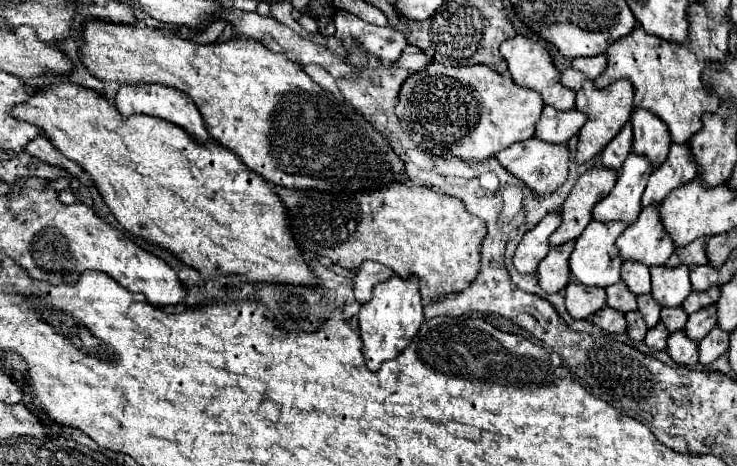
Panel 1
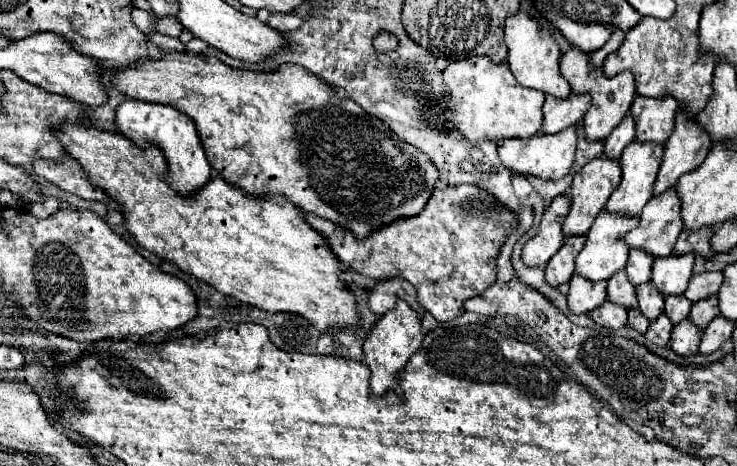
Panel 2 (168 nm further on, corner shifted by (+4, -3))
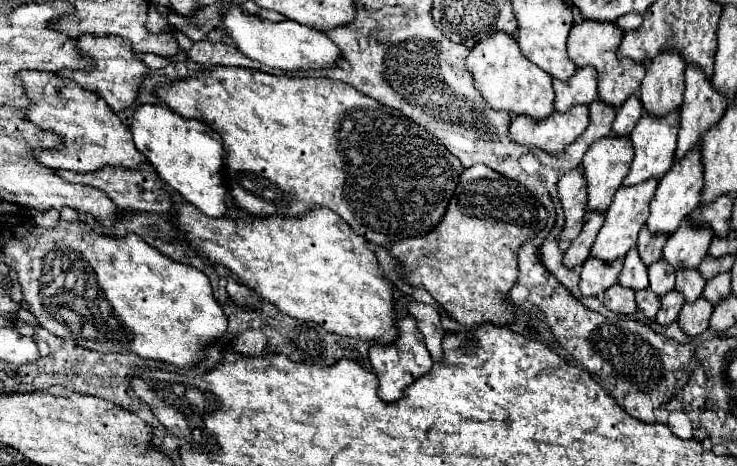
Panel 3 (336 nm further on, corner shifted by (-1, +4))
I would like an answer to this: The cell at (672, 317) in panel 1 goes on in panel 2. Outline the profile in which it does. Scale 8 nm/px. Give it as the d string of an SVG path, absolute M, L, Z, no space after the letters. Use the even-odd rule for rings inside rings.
M667 296L665 298L665 314L673 324L679 324L687 318L691 310L691 302L685 296Z

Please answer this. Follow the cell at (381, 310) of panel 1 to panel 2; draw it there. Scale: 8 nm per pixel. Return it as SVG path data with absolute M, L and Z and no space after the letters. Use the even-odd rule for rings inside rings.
M397 300L395 308L385 312L375 326L369 330L367 340L363 342L363 354L365 354L365 364L371 370L371 392L381 396L389 388L397 388L397 374L399 370L407 364L407 360L421 348L423 342L423 330L421 330L421 320L415 314L415 310L405 302Z

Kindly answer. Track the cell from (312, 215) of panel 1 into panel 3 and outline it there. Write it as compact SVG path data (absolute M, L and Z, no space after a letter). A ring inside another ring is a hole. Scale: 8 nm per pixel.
M472 165L472 167L468 167L468 169L462 171L460 183L458 183L458 189L456 189L456 195L452 197L450 205L448 205L448 211L446 211L446 215L444 215L444 219L442 219L442 223L440 223L432 233L428 233L428 235L414 237L414 239L404 239L404 241L394 243L394 247L390 249L390 253L394 255L394 259L396 259L398 263L402 263L402 267L406 267L406 281L408 281L410 285L414 285L414 287L424 285L424 289L426 289L426 291L450 313L450 317L456 319L458 323L462 323L462 325L492 323L492 325L500 325L500 327L502 327L502 325L508 325L508 323L512 323L512 321L516 319L516 307L506 301L506 295L510 293L510 289L512 289L512 287L516 285L516 281L518 281L518 249L522 247L524 241L530 241L532 237L536 237L536 235L546 227L546 221L548 221L548 211L546 211L546 207L544 207L526 187L522 187L522 185L520 185L518 181L514 181L514 179L508 179L508 177L492 171L492 169L486 167L486 165Z

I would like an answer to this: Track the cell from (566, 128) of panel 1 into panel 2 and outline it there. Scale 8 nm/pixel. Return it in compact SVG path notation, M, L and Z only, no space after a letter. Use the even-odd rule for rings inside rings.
M571 94L565 100L545 96L541 132L543 134L557 134L557 132L561 132L565 128L581 124L581 120L583 120L585 112L589 110L589 106L591 106L589 96Z

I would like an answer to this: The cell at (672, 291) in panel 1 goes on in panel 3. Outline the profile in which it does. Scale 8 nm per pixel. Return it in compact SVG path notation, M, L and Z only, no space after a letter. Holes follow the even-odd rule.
M686 217L678 227L678 233L672 233L664 245L664 259L674 265L674 269L684 267L698 267L700 261L708 253L708 245L714 237L712 227L706 225L692 225Z

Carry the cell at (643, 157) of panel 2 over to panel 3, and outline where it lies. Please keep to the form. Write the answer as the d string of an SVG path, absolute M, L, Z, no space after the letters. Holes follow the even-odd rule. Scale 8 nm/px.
M678 111L668 113L668 117L654 117L650 113L644 113L644 117L634 127L634 133L630 133L630 139L634 145L634 161L632 161L630 173L624 179L624 185L638 185L652 177L662 179L664 173L674 163L676 137L678 137Z

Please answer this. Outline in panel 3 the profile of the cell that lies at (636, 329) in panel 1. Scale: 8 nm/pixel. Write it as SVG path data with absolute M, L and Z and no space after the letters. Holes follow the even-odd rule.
M650 287L636 291L636 303L638 303L638 309L644 311L644 315L648 319L654 319L656 313L658 313L658 309L660 309L660 299L654 297L654 293L652 293Z

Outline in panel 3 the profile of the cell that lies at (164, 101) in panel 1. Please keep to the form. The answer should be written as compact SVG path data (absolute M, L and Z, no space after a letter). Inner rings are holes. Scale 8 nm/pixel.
M140 105L134 111L130 131L136 149L146 155L150 165L158 171L184 201L194 203L208 217L224 217L228 213L228 191L224 185L224 149L216 131L202 121L184 119L166 105Z

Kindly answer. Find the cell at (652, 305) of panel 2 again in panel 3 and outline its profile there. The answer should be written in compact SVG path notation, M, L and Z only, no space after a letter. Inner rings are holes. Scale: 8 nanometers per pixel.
M656 261L654 265L648 267L650 273L650 289L662 297L666 295L670 289L674 289L674 279L676 279L676 271L668 261Z

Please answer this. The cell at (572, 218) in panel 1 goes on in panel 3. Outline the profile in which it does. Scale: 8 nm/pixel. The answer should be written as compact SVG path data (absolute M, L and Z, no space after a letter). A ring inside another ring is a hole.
M602 137L602 141L594 141L582 159L584 175L588 181L588 209L592 211L606 211L614 199L614 193L622 185L626 173L630 171L634 149L630 149L630 137Z

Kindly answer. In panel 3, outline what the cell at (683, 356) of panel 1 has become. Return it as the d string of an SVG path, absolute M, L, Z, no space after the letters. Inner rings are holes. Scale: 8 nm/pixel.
M700 297L698 301L682 305L678 323L686 335L694 337L694 335L700 335L708 329L710 315L712 315L712 303L706 301L704 297Z

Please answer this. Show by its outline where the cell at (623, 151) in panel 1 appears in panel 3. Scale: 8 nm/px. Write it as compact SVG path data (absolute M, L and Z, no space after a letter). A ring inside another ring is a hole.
M630 95L630 97L618 107L616 119L614 119L614 123L612 123L612 131L614 131L616 135L628 137L628 135L632 133L634 125L638 123L638 119L642 117L642 113L644 113L644 107L642 107L640 99L638 99L636 95Z

